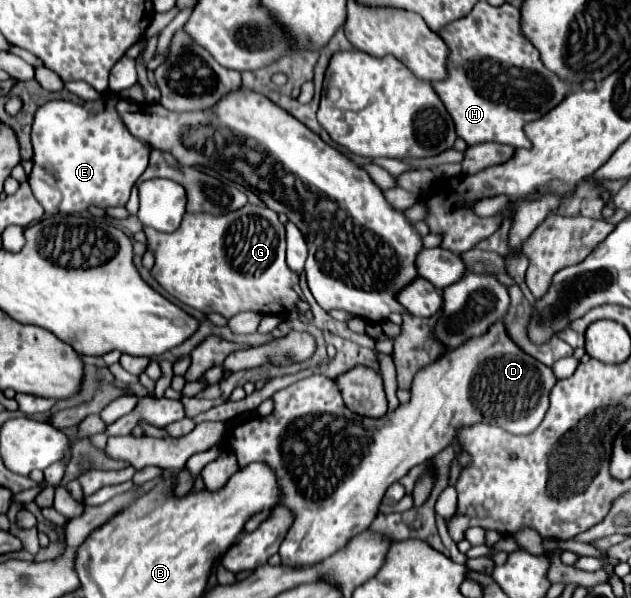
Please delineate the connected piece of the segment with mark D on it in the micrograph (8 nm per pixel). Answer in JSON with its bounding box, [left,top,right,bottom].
[228,318,556,568]

